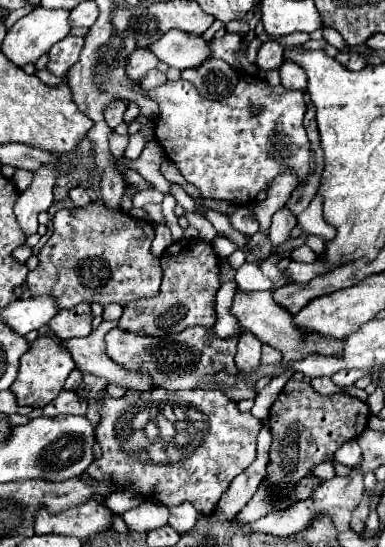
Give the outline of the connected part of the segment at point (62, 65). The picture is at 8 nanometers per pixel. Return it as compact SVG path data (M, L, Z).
M67 36L61 42L57 42L49 50L49 64L47 70L59 78L65 78L67 70L79 60L79 52L83 48L81 36Z

